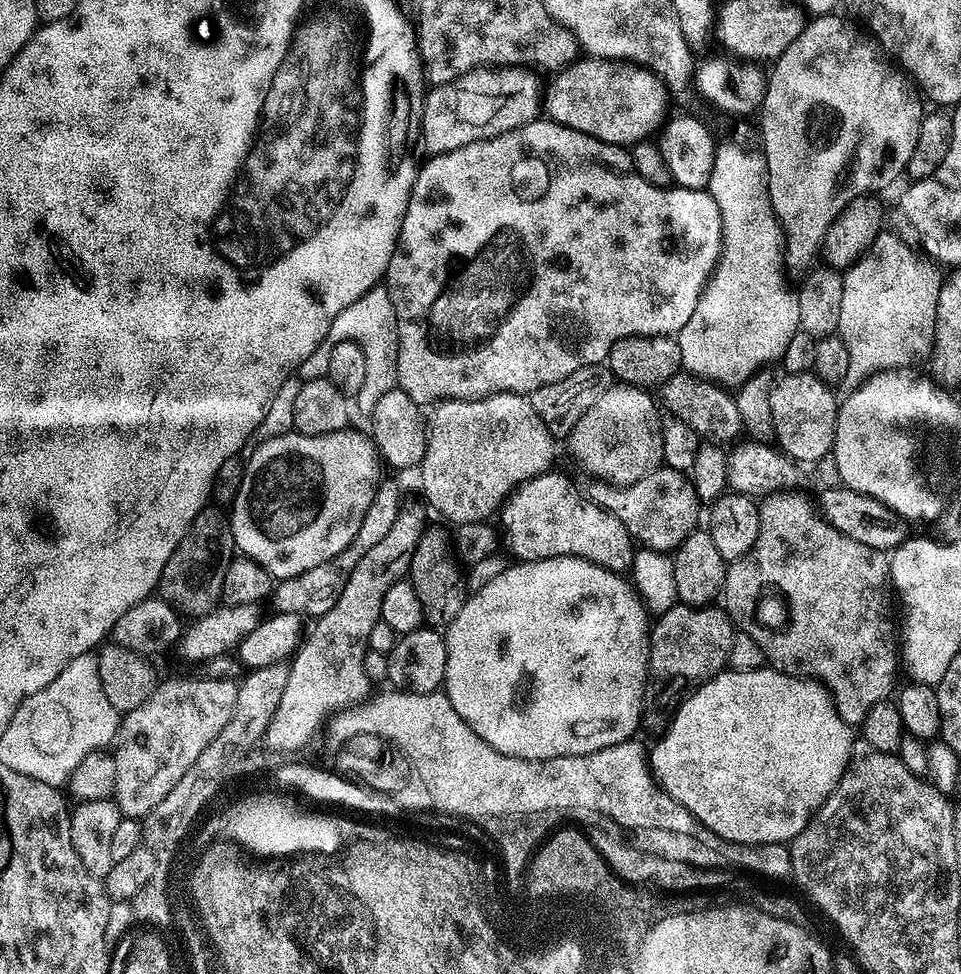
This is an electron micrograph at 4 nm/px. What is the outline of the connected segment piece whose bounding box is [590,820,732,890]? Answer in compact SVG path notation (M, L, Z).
M598 820L594 828L595 833L591 833L590 836L592 845L607 861L615 875L623 879L624 882L638 886L646 884L642 882L656 879L660 885L668 890L696 890L698 888L722 888L732 880L731 876L726 872L728 871L727 869L704 870L686 862L664 858L642 848L632 846L619 839L620 835L622 835L621 829L619 825L612 821Z

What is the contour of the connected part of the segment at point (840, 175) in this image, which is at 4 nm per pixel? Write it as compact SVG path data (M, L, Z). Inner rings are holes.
M836 15L817 16L805 23L798 38L794 38L794 42L790 42L790 46L786 46L783 54L771 65L772 73L770 71L767 73L764 85L764 101L760 103L758 109L760 140L764 143L762 155L768 171L768 197L780 223L780 229L784 231L784 267L789 273L807 273L817 263L816 255L818 257L821 255L830 226L849 202L859 196L883 193L883 188L890 187L899 176L903 177L907 173L910 154L914 154L914 146L918 146L918 130L922 130L922 122L926 115L925 101L914 87L913 81L889 59L884 49L867 31L861 30L855 23L847 24L842 17Z

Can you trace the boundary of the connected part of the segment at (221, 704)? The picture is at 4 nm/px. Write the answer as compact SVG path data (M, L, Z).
M164 680L155 685L148 700L142 702L137 709L123 713L120 730L114 741L114 755L116 757L116 791L114 799L121 813L128 818L143 818L148 815L174 786L178 786L182 774L194 766L198 754L222 734L222 726L230 722L238 702L238 684L233 680Z

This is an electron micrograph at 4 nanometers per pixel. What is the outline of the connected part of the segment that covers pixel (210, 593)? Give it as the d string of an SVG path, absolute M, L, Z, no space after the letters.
M224 515L220 519L220 544L208 544L208 548L176 548L174 554L170 554L170 562L166 562L160 575L159 599L175 608L181 617L207 616L221 603L222 578L226 578L226 566L230 566L233 559L232 525Z

